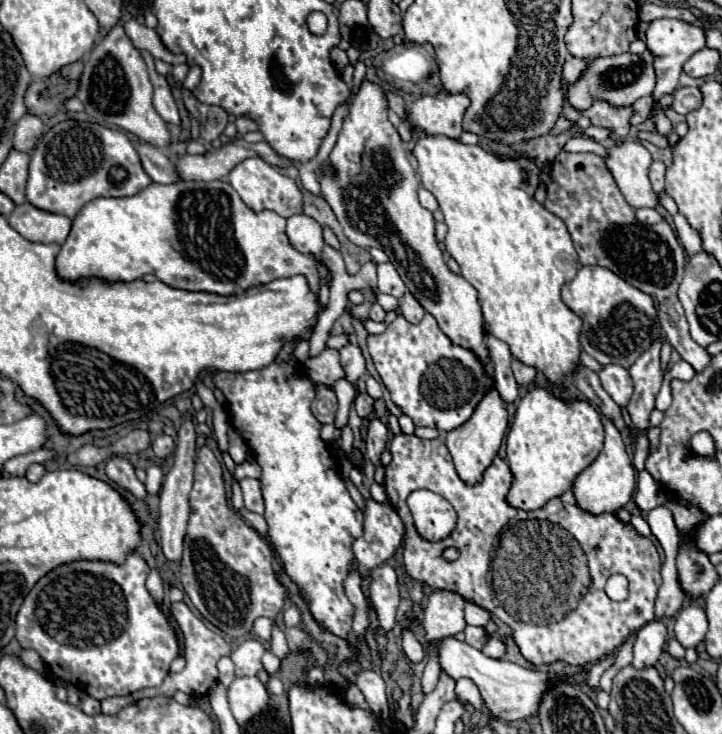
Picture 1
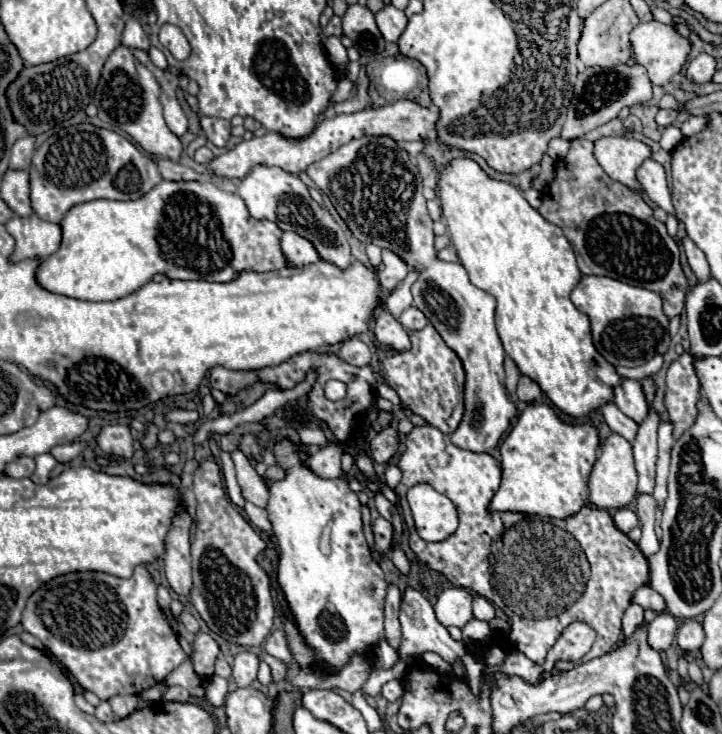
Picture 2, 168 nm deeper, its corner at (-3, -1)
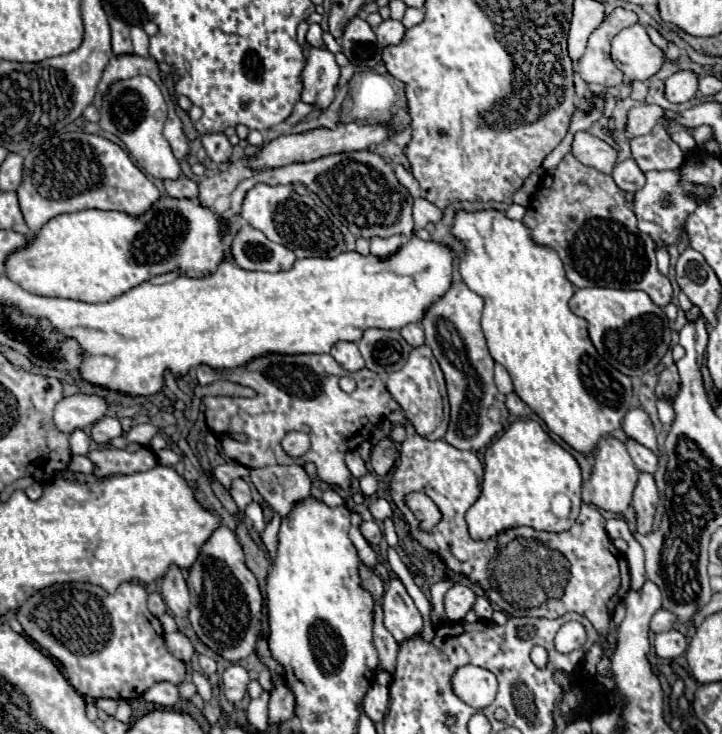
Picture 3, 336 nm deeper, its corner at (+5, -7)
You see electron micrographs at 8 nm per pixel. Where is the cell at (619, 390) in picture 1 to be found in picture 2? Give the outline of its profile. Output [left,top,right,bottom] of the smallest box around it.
[614,379,648,423]

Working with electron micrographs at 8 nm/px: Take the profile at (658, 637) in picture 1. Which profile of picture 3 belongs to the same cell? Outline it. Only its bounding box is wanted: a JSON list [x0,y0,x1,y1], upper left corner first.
[650,611,676,633]

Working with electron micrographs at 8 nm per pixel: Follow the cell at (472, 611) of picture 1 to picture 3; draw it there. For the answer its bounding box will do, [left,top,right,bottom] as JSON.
[474,595,494,621]

